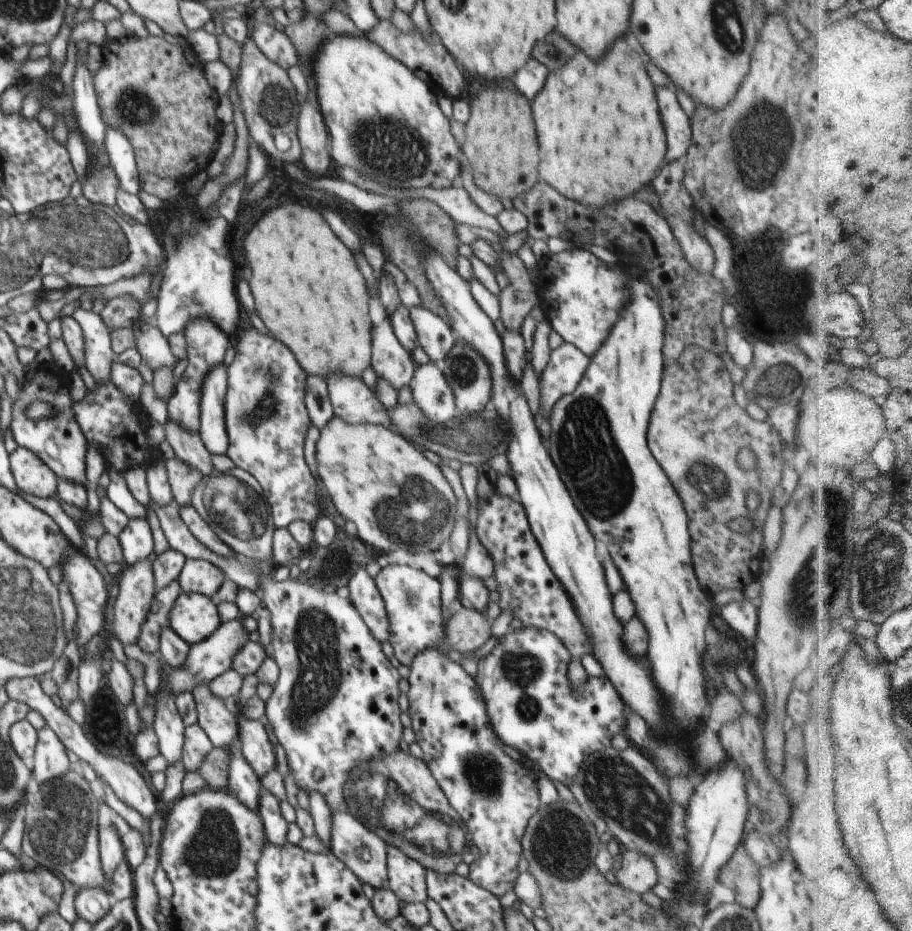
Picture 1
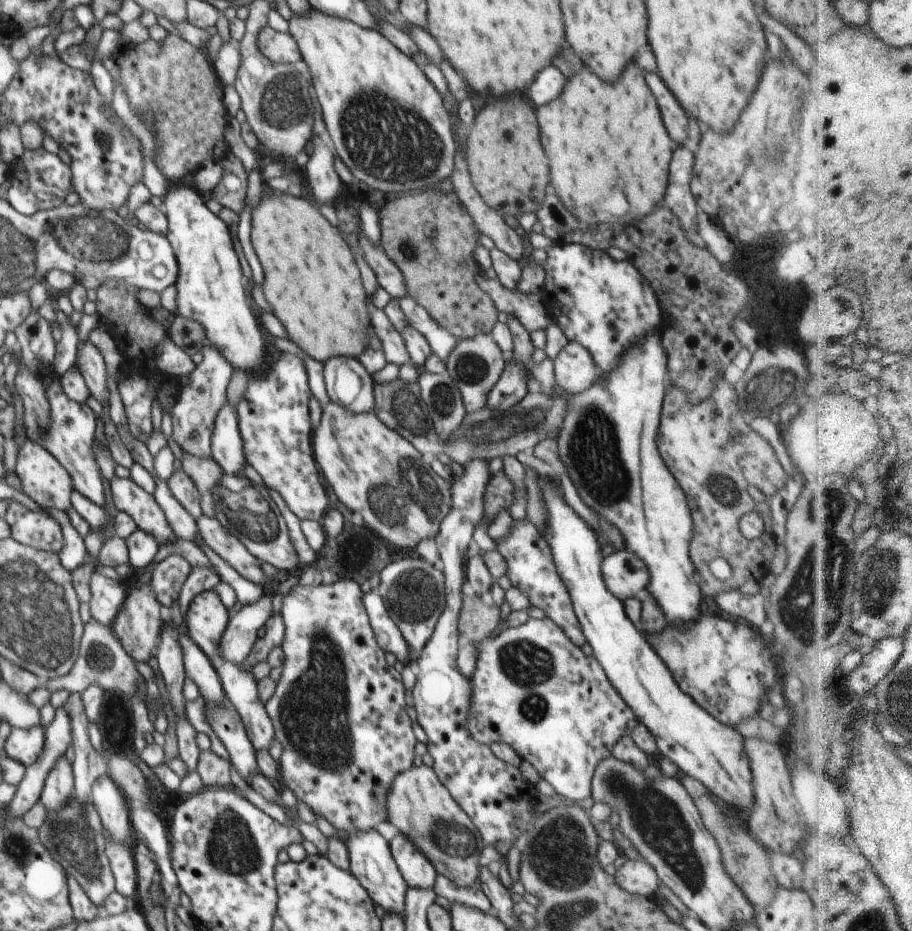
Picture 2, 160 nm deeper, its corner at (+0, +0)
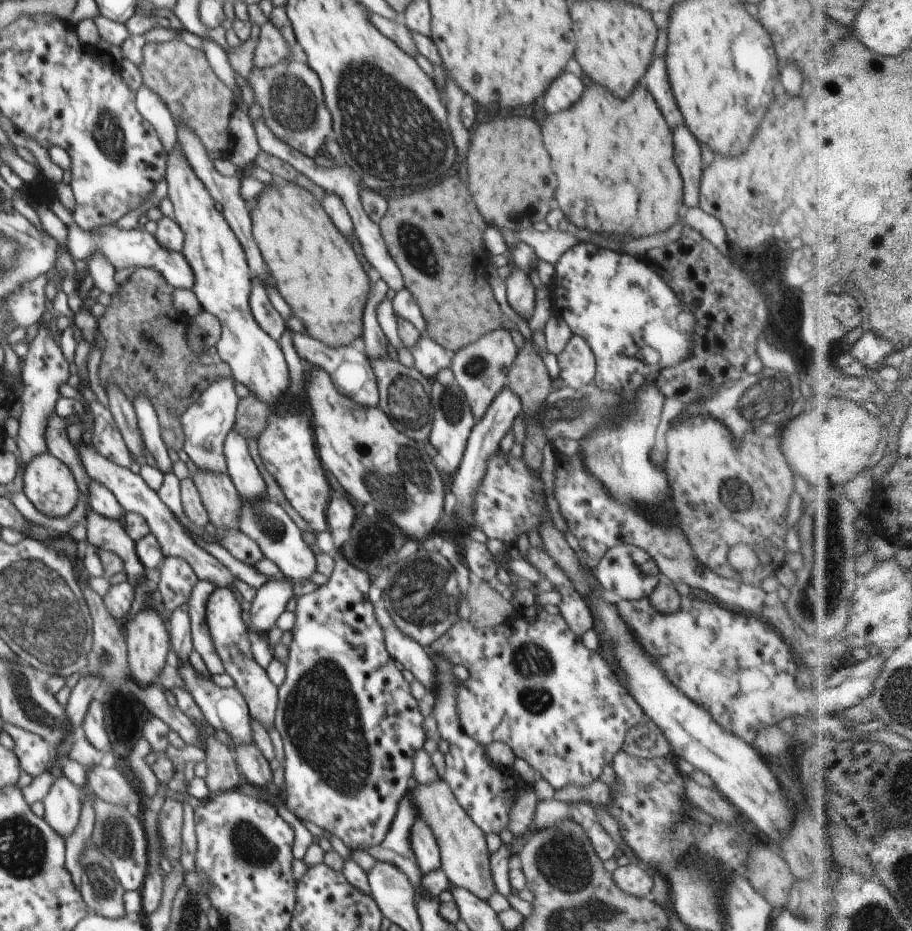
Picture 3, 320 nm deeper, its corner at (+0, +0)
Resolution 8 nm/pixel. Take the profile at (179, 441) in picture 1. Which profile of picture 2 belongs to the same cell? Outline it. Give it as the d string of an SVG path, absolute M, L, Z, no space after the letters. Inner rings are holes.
M184 452L181 462L182 470L192 479L200 493L203 514L207 517L215 517L212 488L216 484L221 484L222 476L224 476L223 468L213 458L192 457L191 454Z

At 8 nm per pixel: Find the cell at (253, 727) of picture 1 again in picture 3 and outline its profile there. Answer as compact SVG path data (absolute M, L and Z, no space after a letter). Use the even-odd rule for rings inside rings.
M216 587L207 602L207 625L226 673L234 679L235 687L246 699L251 718L259 720L269 730L271 726L274 726L279 687L270 680L266 669L258 665L250 651L253 638L249 638L247 626L242 619L242 611L239 595L234 589Z

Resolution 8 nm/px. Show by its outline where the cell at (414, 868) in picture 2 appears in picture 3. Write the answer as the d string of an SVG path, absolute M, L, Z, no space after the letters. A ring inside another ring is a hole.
M418 818L411 829L411 845L423 874L441 868L441 852L429 824Z

